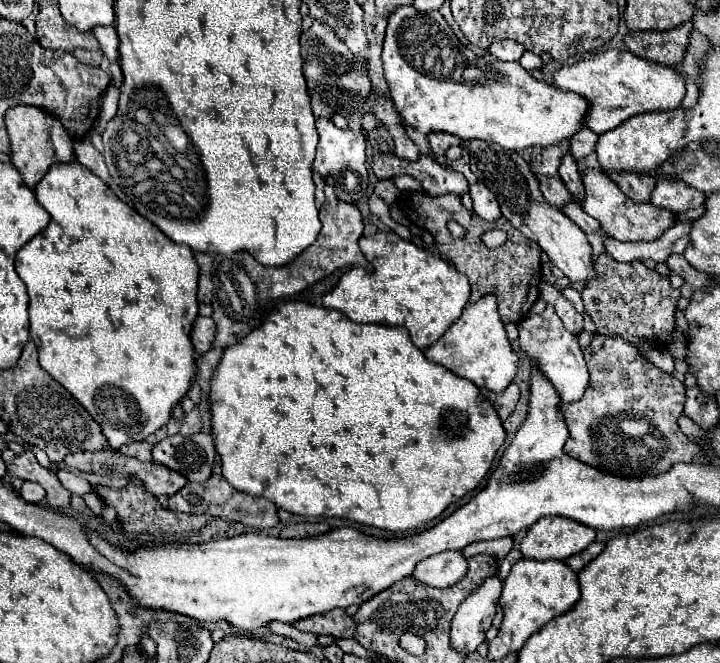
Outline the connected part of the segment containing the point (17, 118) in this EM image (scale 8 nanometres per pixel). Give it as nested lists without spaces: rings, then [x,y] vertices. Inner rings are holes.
[[[16,105],[16,107],[10,107],[6,111],[4,121],[6,121],[6,127],[8,127],[8,135],[10,135],[10,161],[18,169],[18,173],[22,175],[28,189],[34,189],[36,183],[46,175],[46,171],[54,163],[74,161],[72,141],[70,141],[68,133],[58,123],[58,119],[44,113],[42,109],[30,107],[30,105]],[[54,125],[56,125],[56,137],[52,135]]]

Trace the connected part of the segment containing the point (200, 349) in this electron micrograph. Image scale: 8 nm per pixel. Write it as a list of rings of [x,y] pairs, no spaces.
[[[198,315],[196,323],[192,327],[192,345],[194,345],[196,355],[204,355],[212,347],[214,333],[216,333],[214,321],[210,317],[200,317]]]

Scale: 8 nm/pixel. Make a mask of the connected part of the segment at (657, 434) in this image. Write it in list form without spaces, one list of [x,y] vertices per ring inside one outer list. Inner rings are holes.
[[[596,335],[590,347],[584,349],[584,359],[590,371],[590,391],[586,391],[578,403],[560,403],[560,413],[564,413],[570,431],[564,451],[570,457],[600,471],[626,477],[660,475],[676,463],[692,463],[698,457],[700,447],[678,427],[686,389],[674,375],[652,365],[632,343],[618,335]],[[620,433],[646,443],[644,447],[648,447],[648,451],[638,453],[640,461],[622,461],[628,451],[616,451]],[[650,457],[656,457],[656,461],[650,461]]]

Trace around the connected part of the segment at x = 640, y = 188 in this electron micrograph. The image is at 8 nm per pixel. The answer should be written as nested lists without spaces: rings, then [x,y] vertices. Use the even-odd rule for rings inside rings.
[[[612,173],[610,179],[616,181],[616,185],[636,203],[644,203],[650,199],[650,193],[656,185],[656,179],[652,179],[652,175],[648,173]]]

